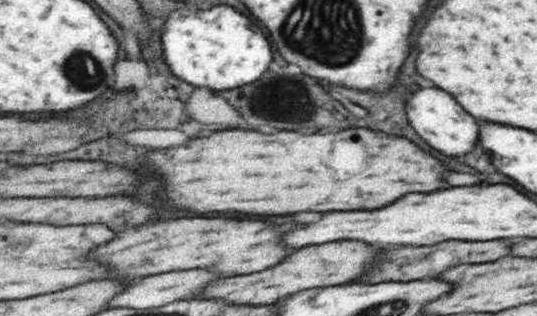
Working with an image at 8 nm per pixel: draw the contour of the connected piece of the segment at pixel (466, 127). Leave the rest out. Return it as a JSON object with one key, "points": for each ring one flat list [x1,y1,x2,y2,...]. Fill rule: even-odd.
{"points":[[414,88,412,92,405,92,406,108,405,113,412,122,414,130,436,150,448,156,464,156,476,148,478,136,480,136,481,126,476,124,476,120,454,100,448,92,438,90,438,88]]}

